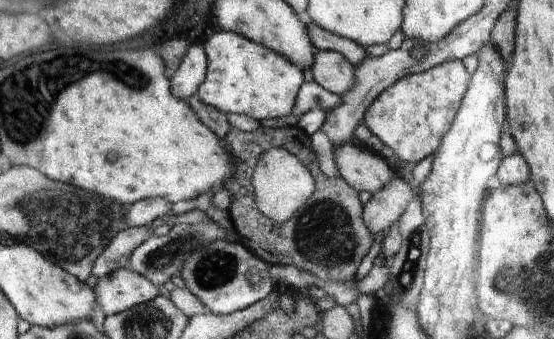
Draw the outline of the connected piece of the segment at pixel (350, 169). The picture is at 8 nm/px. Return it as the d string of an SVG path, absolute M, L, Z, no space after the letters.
M352 136L351 140L345 141L338 147L333 148L334 160L339 171L341 178L347 182L349 186L352 186L356 191L361 192L365 190L371 194L375 194L380 188L384 186L394 177L394 174L389 169L385 159L381 156L366 150L359 146Z

